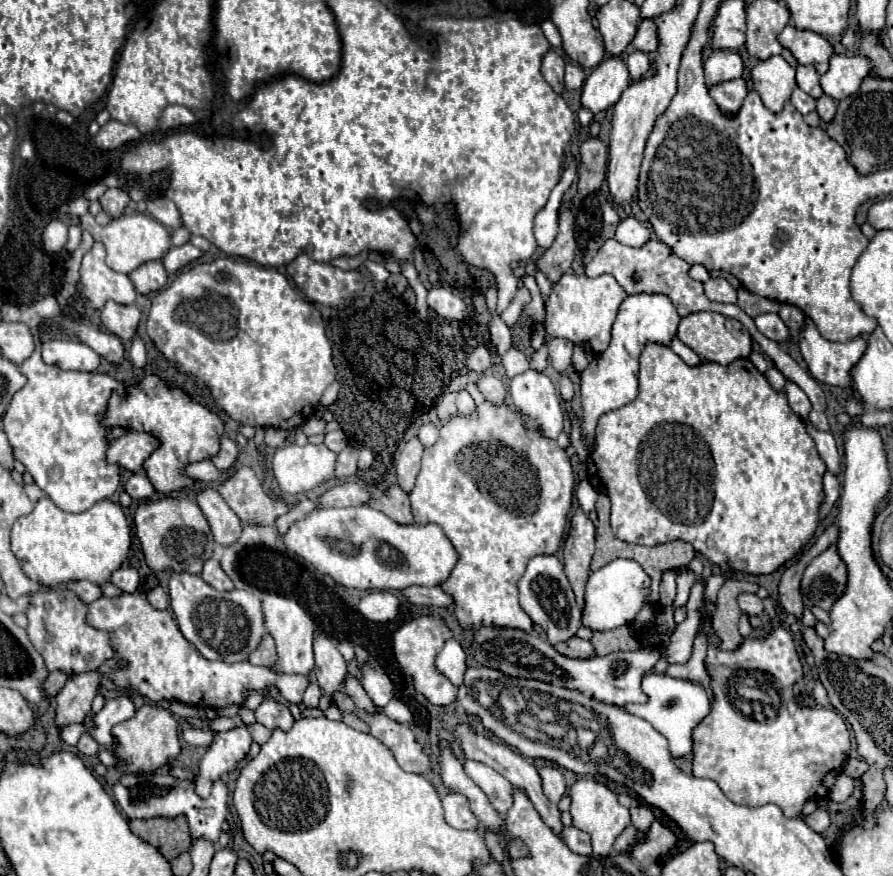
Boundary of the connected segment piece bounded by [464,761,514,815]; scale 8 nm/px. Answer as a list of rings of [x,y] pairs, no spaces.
[[[464,761],[464,771],[488,795],[490,803],[500,815],[504,815],[512,807],[514,787],[506,777],[496,773],[496,769],[478,761]]]

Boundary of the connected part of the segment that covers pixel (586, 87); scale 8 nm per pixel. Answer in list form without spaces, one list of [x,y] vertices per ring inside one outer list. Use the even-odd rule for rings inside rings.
[[[620,57],[604,59],[582,85],[582,107],[600,113],[614,105],[628,87],[628,69]]]

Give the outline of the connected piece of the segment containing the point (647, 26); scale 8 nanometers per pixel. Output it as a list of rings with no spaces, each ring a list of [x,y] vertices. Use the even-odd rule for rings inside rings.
[[[642,19],[636,31],[636,37],[632,41],[632,45],[644,53],[654,53],[658,49],[658,41],[656,41],[656,23],[654,19]]]

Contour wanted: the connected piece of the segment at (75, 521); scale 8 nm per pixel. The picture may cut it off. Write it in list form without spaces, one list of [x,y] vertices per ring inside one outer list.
[[[42,497],[32,513],[22,515],[14,523],[12,551],[20,561],[24,561],[24,573],[42,585],[76,579],[104,585],[128,557],[128,533],[130,525],[122,513],[120,503],[102,499],[88,511],[74,515],[58,509],[48,497]]]

